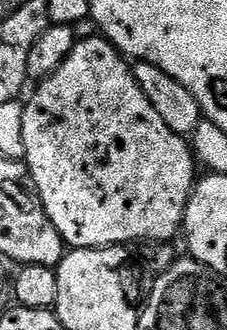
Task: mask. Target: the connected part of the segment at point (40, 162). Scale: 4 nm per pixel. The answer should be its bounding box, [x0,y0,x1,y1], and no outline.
[23,35,199,249]

